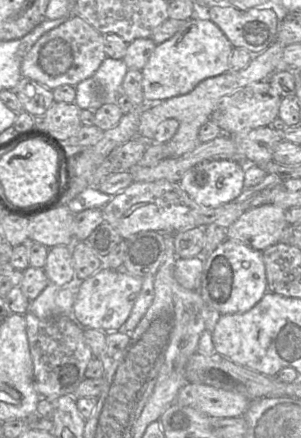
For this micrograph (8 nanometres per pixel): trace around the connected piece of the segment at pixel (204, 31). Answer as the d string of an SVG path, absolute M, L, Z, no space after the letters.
M191 17L183 21L170 39L156 45L141 70L145 101L163 101L187 94L201 81L227 72L232 50L230 41L210 19Z

